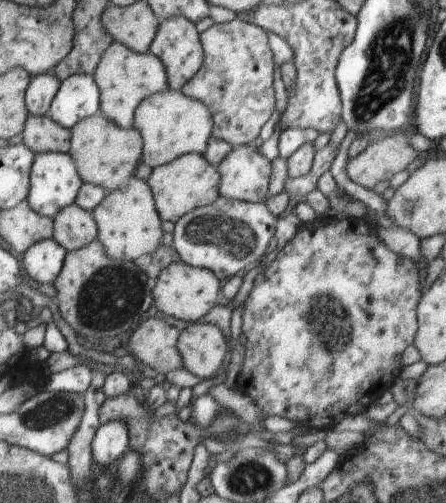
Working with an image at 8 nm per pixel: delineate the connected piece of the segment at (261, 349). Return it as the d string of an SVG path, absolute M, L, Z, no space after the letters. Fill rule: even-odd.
M351 217L351 220L337 219L336 221L327 222L319 220L318 223L313 220L308 224L300 224L293 237L277 252L274 260L256 275L251 290L242 305L241 330L245 335L246 343L244 344L244 360L236 378L235 389L249 396L253 400L256 409L261 410L261 412L270 415L270 411L262 410L262 408L273 406L275 408L273 415L285 417L311 430L331 429L343 417L359 415L365 411L365 406L369 406L369 402L371 402L371 400L365 400L365 398L371 392L373 392L373 398L377 398L395 380L395 376L401 368L399 366L399 356L411 342L414 342L413 334L417 332L417 300L420 300L420 298L419 276L415 272L415 266L409 262L408 258L391 252L380 240L375 240L375 230L369 228L369 224L365 228L365 224L359 222L361 228L363 228L363 232L359 232L357 222L359 220L353 220L353 217ZM269 376L275 380L275 384L279 382L279 388L281 388L281 380L283 380L283 384L287 384L287 392L279 392L283 396L277 398L277 394L265 394L265 388L269 388L269 386L261 386L261 384L265 380L269 380Z

